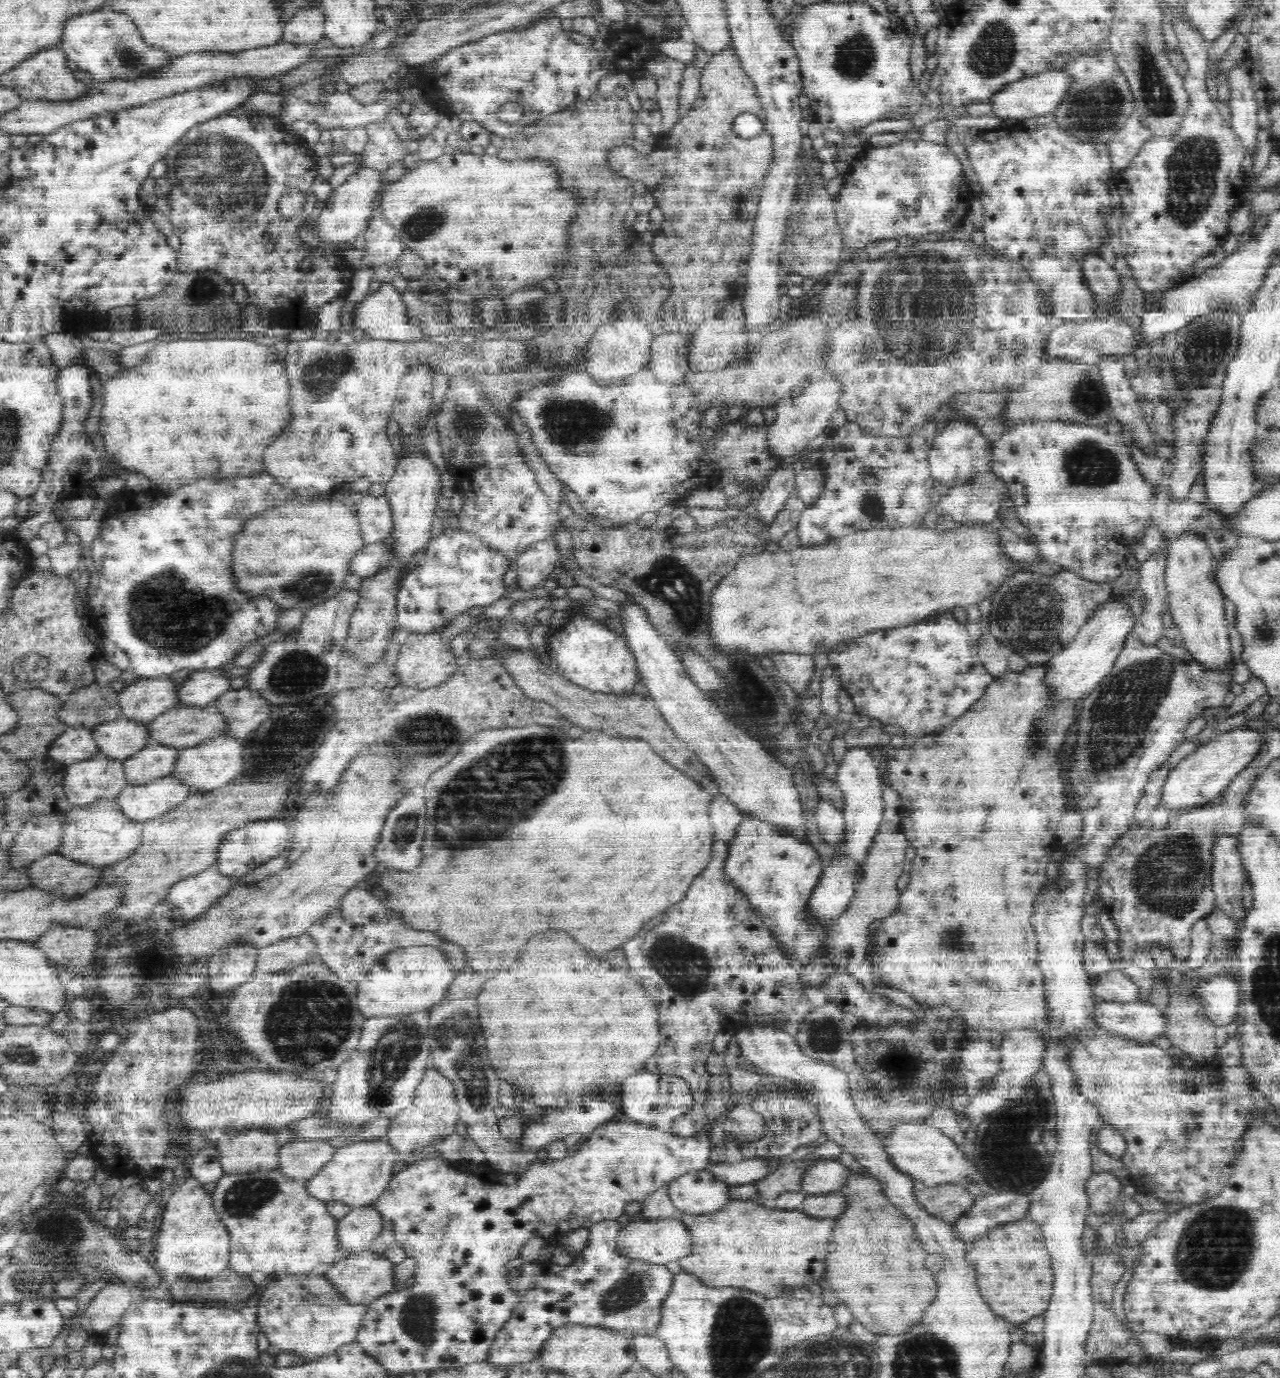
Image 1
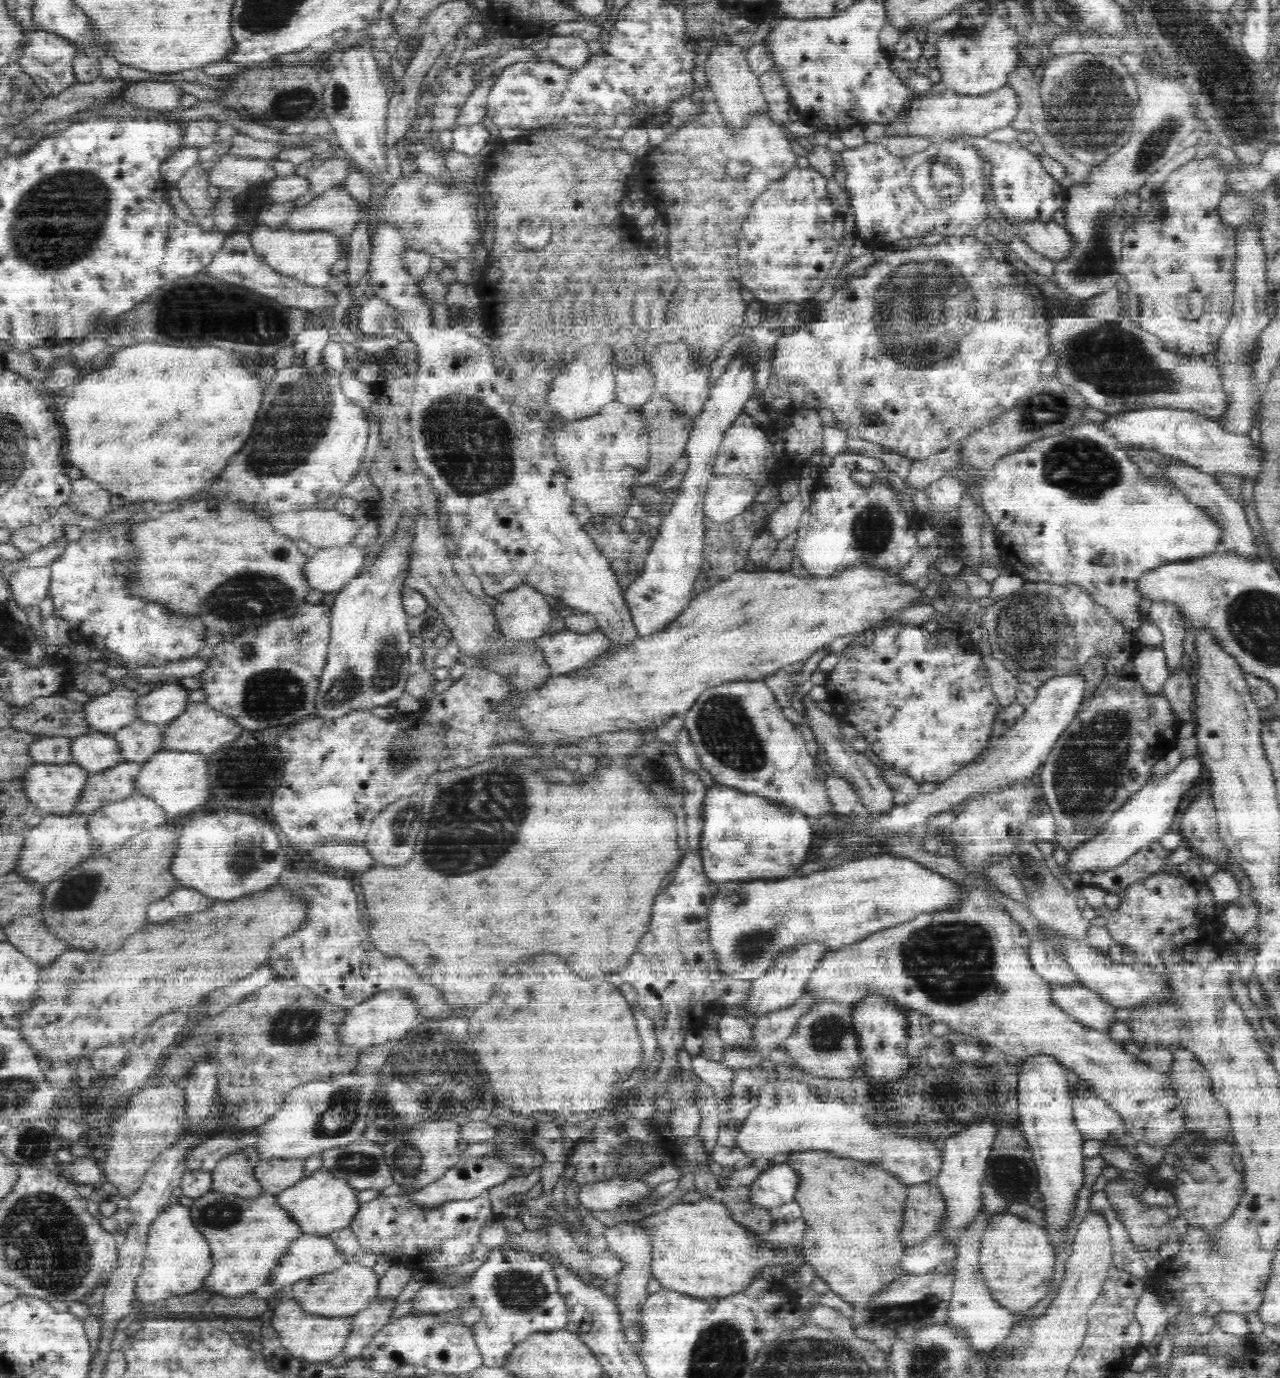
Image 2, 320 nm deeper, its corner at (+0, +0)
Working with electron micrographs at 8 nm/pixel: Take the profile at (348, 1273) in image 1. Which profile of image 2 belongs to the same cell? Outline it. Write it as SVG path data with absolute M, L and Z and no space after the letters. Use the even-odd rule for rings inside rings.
M351 1259L334 1271L297 1280L293 1284L293 1292L294 1298L297 1298L308 1312L340 1317L346 1314L355 1315L368 1308L370 1302L379 1296L380 1281L372 1267L361 1266Z

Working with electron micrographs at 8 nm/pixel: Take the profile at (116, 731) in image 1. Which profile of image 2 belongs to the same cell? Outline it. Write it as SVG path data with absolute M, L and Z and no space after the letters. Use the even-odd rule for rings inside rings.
M92 731L72 739L71 749L76 763L90 770L92 775L125 760L121 742L115 737L115 733Z

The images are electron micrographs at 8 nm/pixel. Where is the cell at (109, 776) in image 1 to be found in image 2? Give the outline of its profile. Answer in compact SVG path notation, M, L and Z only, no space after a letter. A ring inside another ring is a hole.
M36 763L26 775L25 789L29 799L46 814L69 815L74 813L83 799L87 782L92 778L90 770L78 763Z

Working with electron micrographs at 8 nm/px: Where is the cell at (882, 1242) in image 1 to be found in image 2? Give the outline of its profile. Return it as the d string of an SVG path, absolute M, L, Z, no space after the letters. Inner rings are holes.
M798 1152L790 1156L788 1161L802 1178L795 1199L801 1204L802 1216L807 1224L800 1246L806 1264L828 1284L830 1291L850 1306L868 1306L887 1286L906 1274L901 1263L908 1246L901 1237L901 1230L904 1226L908 1186L896 1177L886 1174L882 1168L868 1166L866 1163L856 1164L856 1159L836 1160L832 1154L826 1152Z

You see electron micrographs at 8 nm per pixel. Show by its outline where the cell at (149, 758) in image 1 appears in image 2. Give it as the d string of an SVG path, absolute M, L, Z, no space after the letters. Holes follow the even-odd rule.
M124 760L112 768L99 774L92 775L87 782L81 803L75 810L76 813L92 814L96 808L128 798L137 790L137 780L142 774L144 762Z

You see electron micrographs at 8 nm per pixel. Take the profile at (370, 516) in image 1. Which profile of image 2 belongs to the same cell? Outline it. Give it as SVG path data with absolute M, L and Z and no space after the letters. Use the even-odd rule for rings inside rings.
M337 509L287 511L274 515L271 520L278 532L296 541L305 540L313 550L343 547L352 542L361 529L353 516Z

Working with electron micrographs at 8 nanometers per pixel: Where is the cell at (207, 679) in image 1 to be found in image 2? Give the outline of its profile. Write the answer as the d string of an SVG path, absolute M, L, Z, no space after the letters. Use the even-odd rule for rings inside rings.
M179 683L156 687L138 701L138 716L146 722L169 724L188 708L191 694Z

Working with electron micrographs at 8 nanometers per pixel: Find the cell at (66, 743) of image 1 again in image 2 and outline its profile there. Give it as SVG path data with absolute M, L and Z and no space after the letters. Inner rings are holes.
M39 736L29 746L29 753L40 764L76 763L71 749L72 743L73 739L68 736Z

